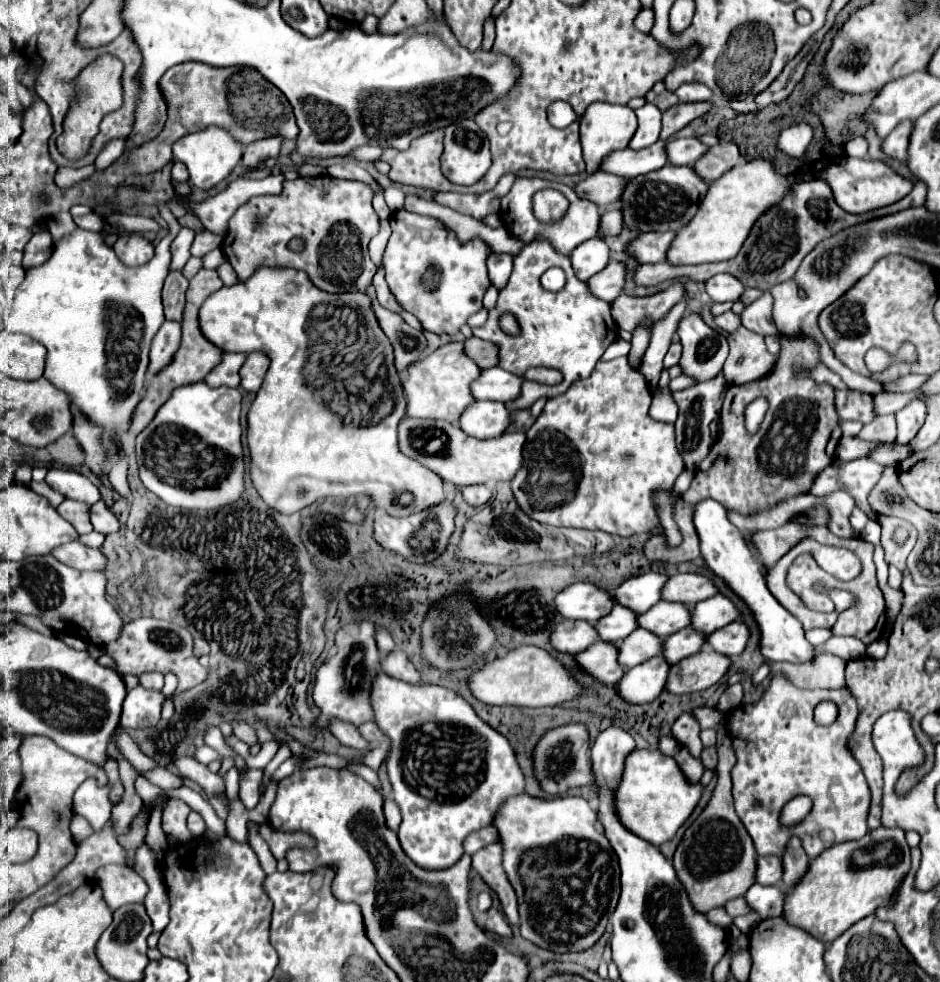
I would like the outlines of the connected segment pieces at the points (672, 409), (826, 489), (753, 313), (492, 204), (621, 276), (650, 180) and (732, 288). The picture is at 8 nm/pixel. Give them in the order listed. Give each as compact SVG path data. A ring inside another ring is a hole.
M654 387L654 399L650 405L650 417L656 421L674 423L676 421L676 401L672 399L672 391L668 387Z
M870 459L848 461L840 469L830 465L816 475L808 493L822 497L832 491L846 489L856 499L856 507L860 507L868 515L872 509L866 503L866 495L876 485L882 471L884 471L884 465L876 465L876 461L870 461Z
M770 293L746 305L746 309L742 311L742 325L760 335L778 335L780 331L776 329L776 323L772 319L772 305L774 299Z
M506 173L490 193L482 193L482 195L438 193L436 195L436 203L446 205L446 207L452 207L454 211L458 211L462 215L470 215L470 217L482 219L482 217L498 211L498 203L510 191L514 179L516 179L514 173Z
M612 259L608 267L604 267L598 275L588 281L588 287L592 289L592 293L596 293L596 297L612 303L624 291L626 271L626 263Z
M668 165L660 171L648 175L638 175L628 181L624 199L620 201L624 211L624 223L630 229L638 231L680 231L686 227L700 209L702 197L708 193L710 183L704 181L694 167L676 167Z
M718 273L706 281L706 293L714 303L718 301L738 301L744 293L744 285L728 273Z

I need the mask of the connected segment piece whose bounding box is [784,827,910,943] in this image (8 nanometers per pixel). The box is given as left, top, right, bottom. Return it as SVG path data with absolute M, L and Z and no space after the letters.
M878 827L868 831L862 839L832 845L810 863L808 875L804 875L804 879L798 883L796 891L788 893L784 919L788 919L792 925L804 927L820 941L832 943L854 923L876 913L878 907L888 907L892 903L898 885L908 873L900 859L910 859L910 847L904 831L900 829Z

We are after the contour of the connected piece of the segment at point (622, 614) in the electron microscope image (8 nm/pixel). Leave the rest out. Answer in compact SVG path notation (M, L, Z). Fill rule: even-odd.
M616 605L610 615L606 615L596 623L596 629L600 631L600 639L612 643L622 643L638 627L640 627L638 613L624 605Z

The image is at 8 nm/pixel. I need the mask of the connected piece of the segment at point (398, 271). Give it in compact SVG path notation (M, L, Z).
M406 209L390 217L392 235L384 251L386 281L400 305L416 315L426 331L456 335L472 313L482 309L482 297L490 285L486 259L492 249L482 239L460 243L442 221Z

